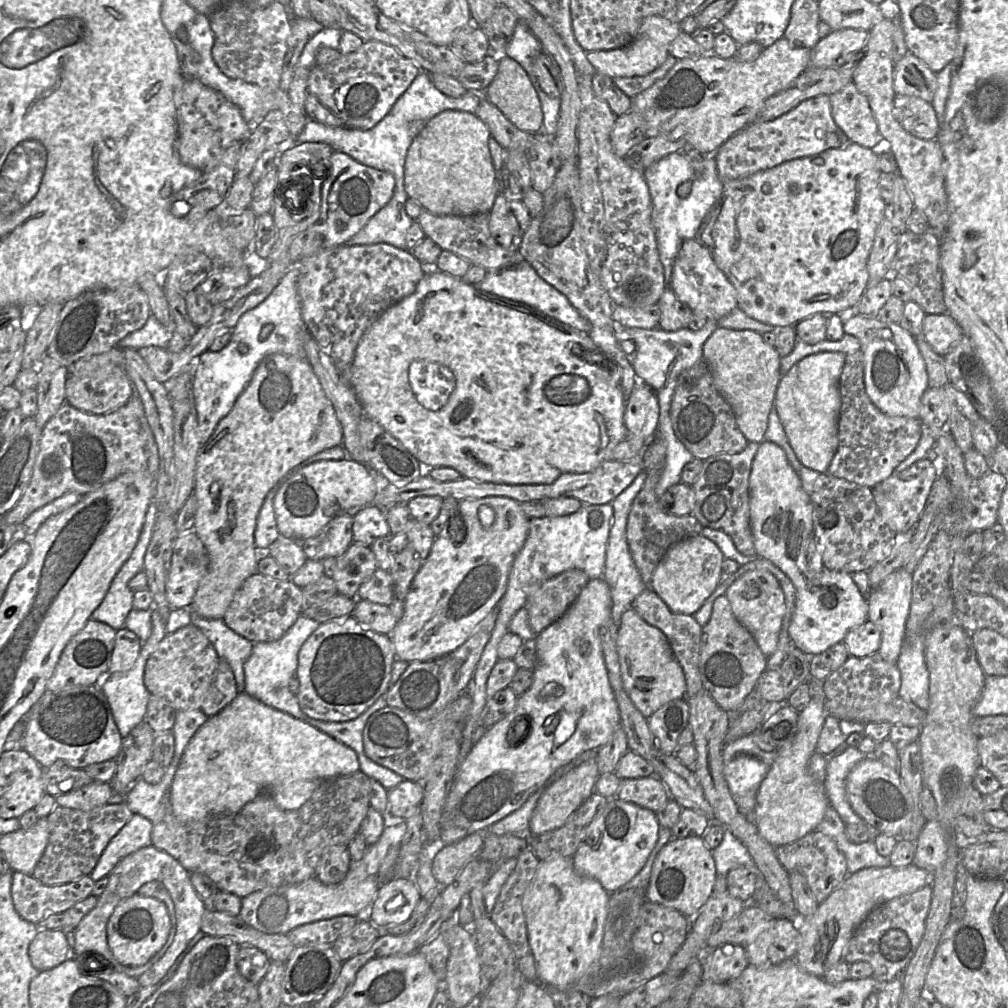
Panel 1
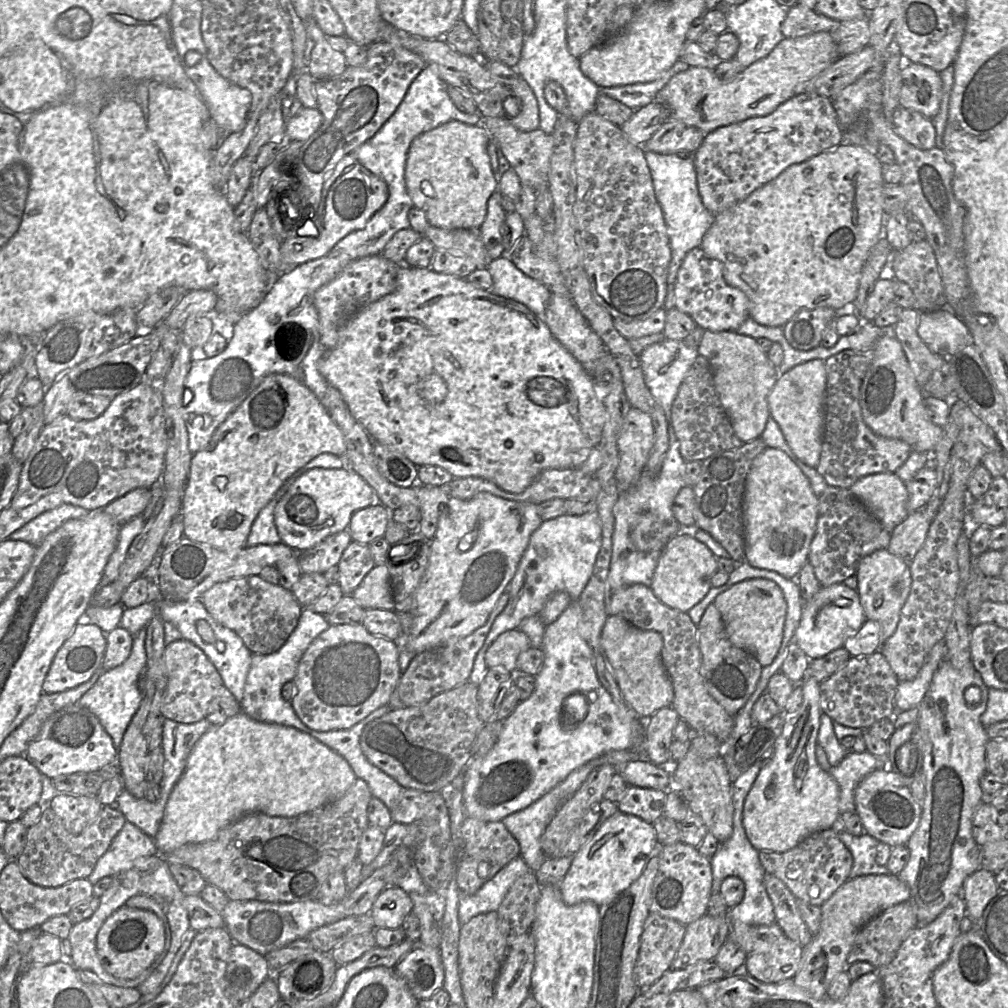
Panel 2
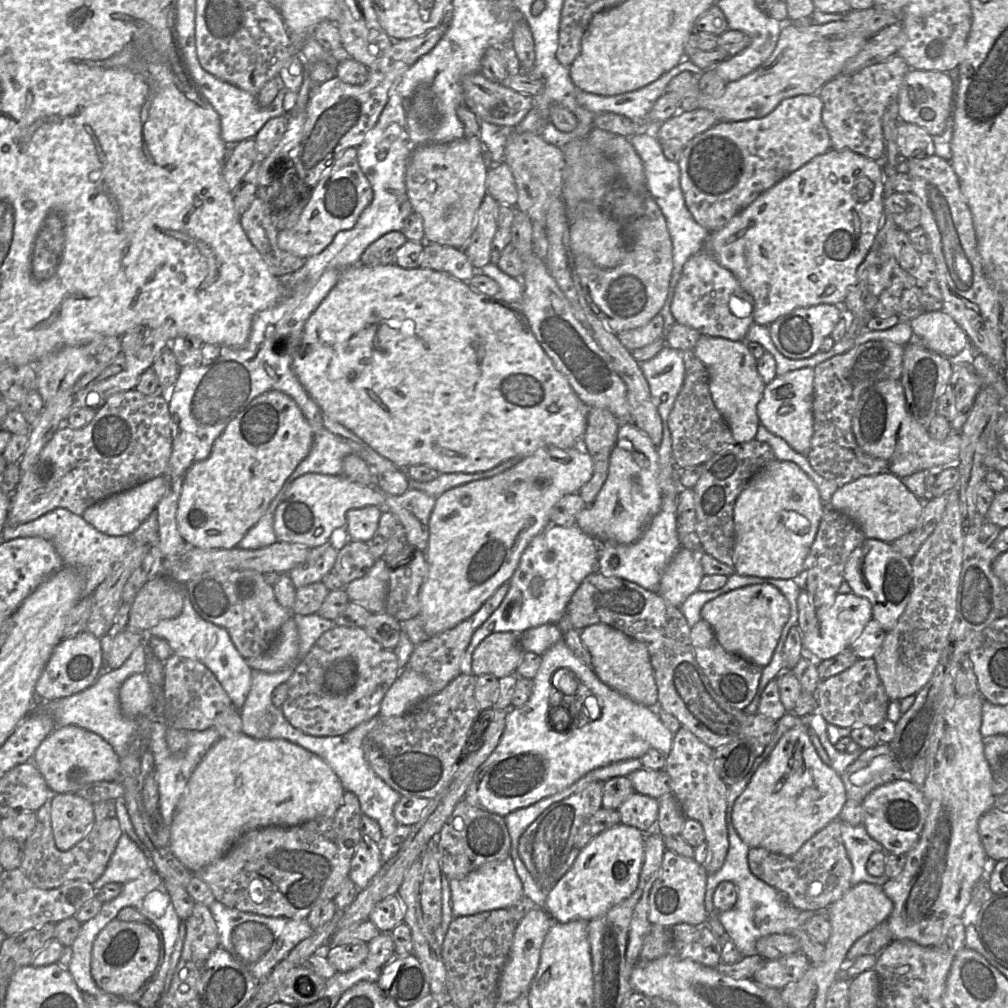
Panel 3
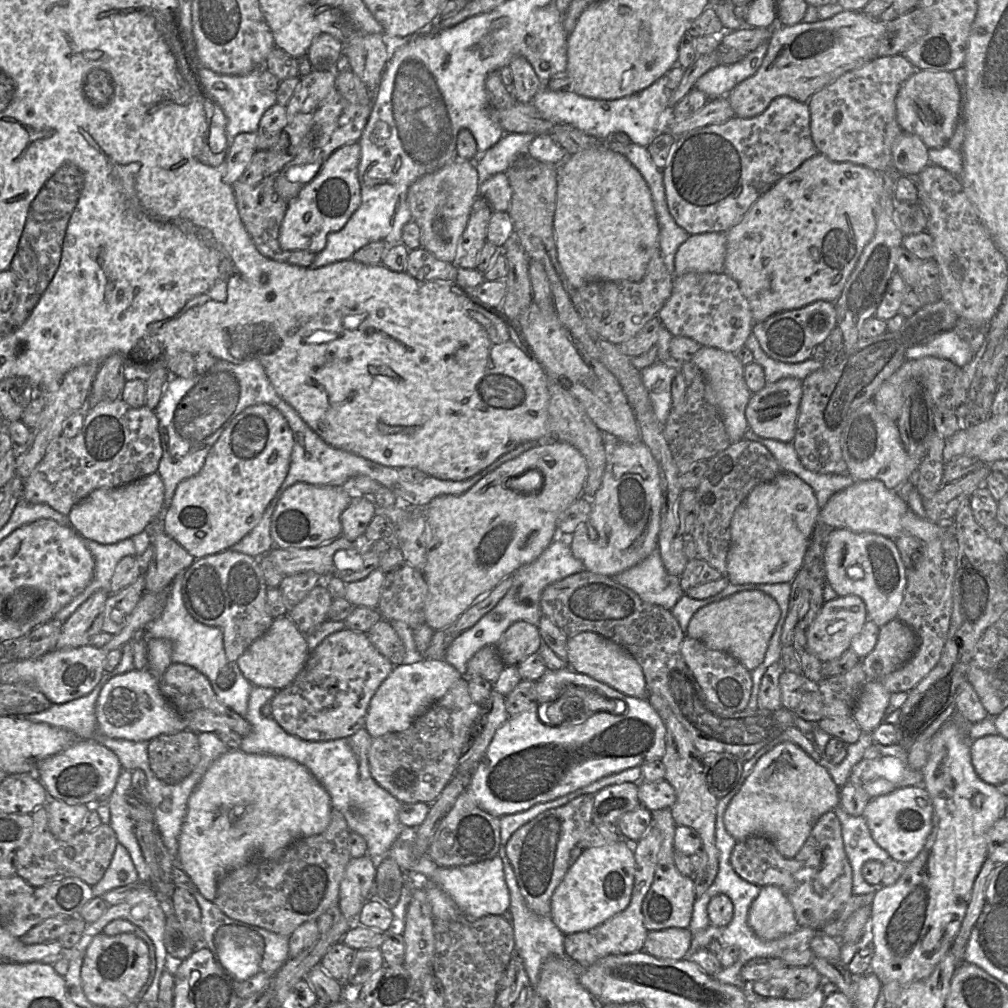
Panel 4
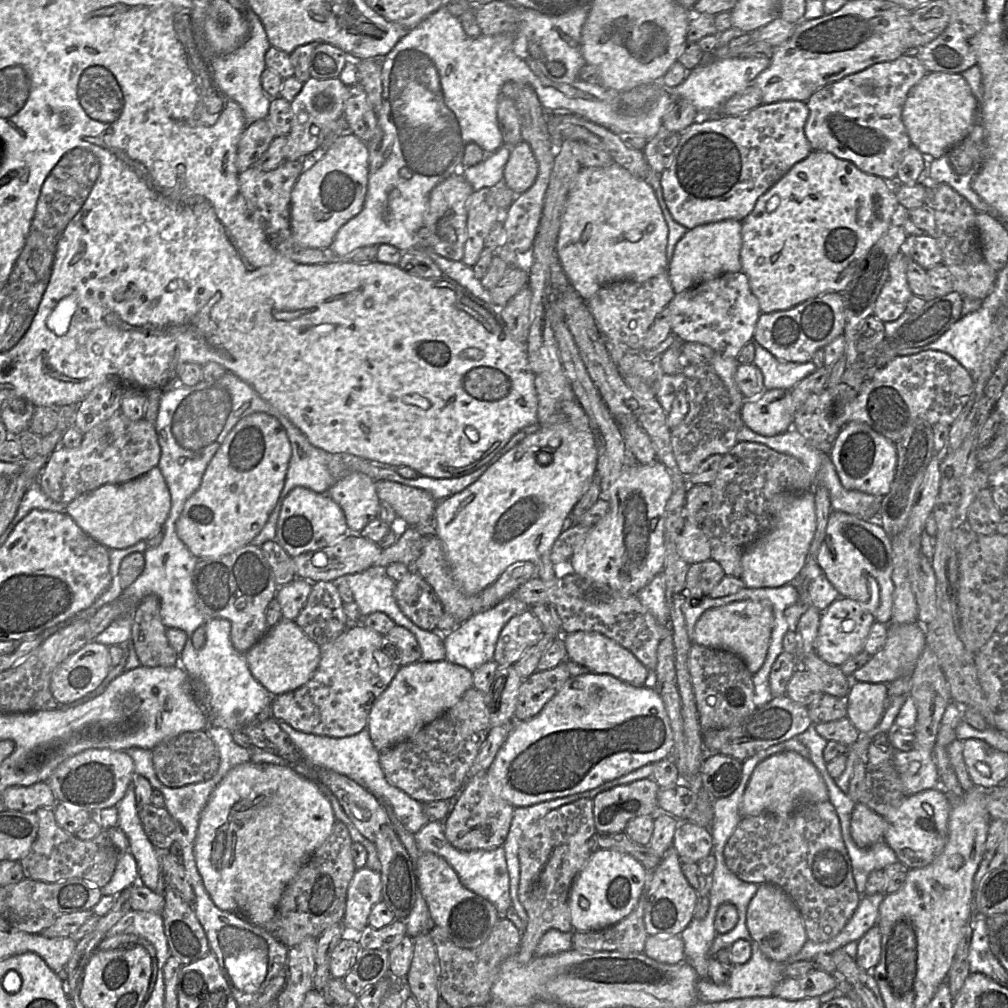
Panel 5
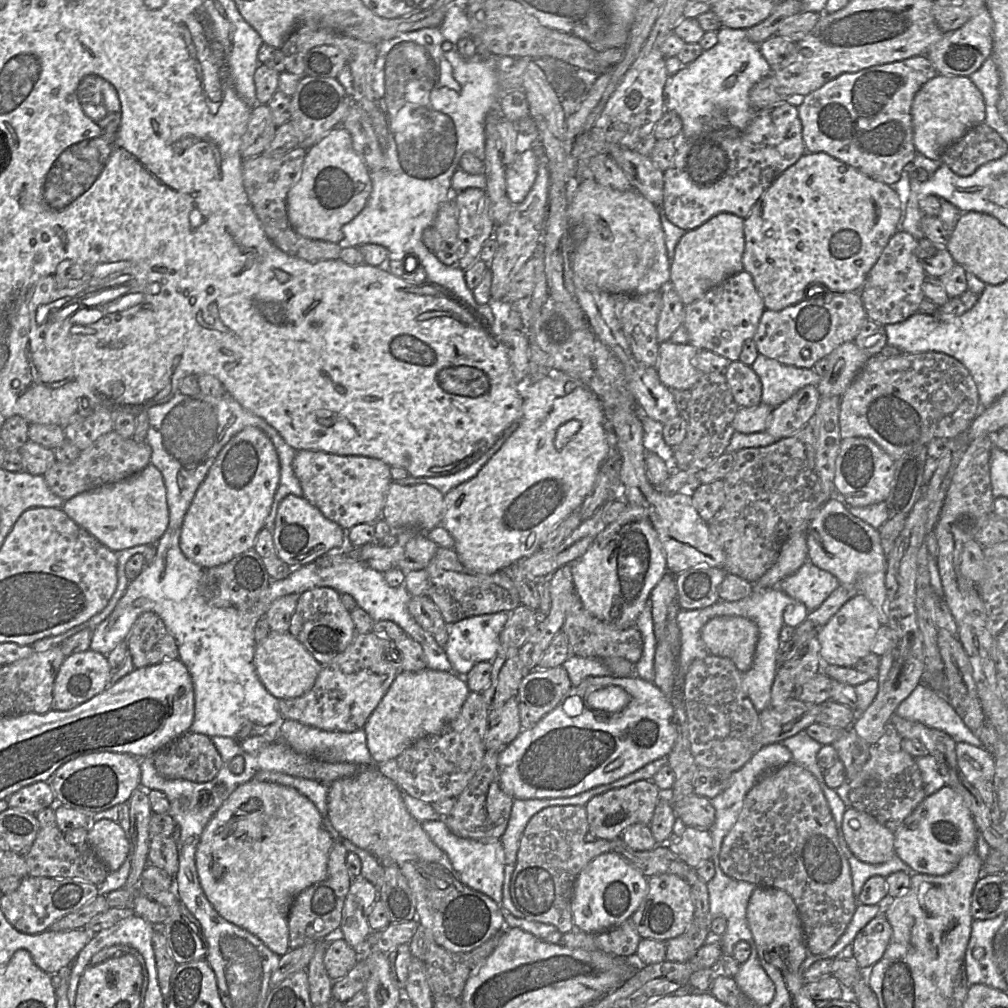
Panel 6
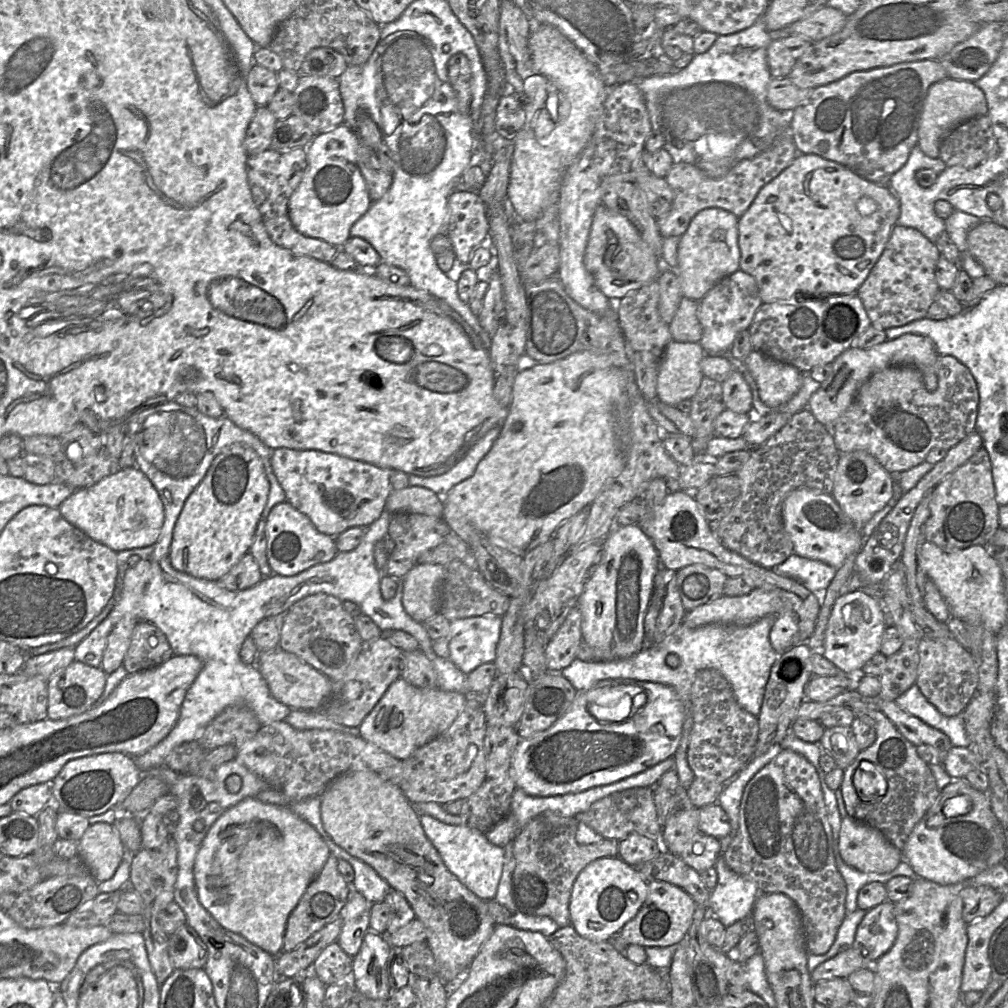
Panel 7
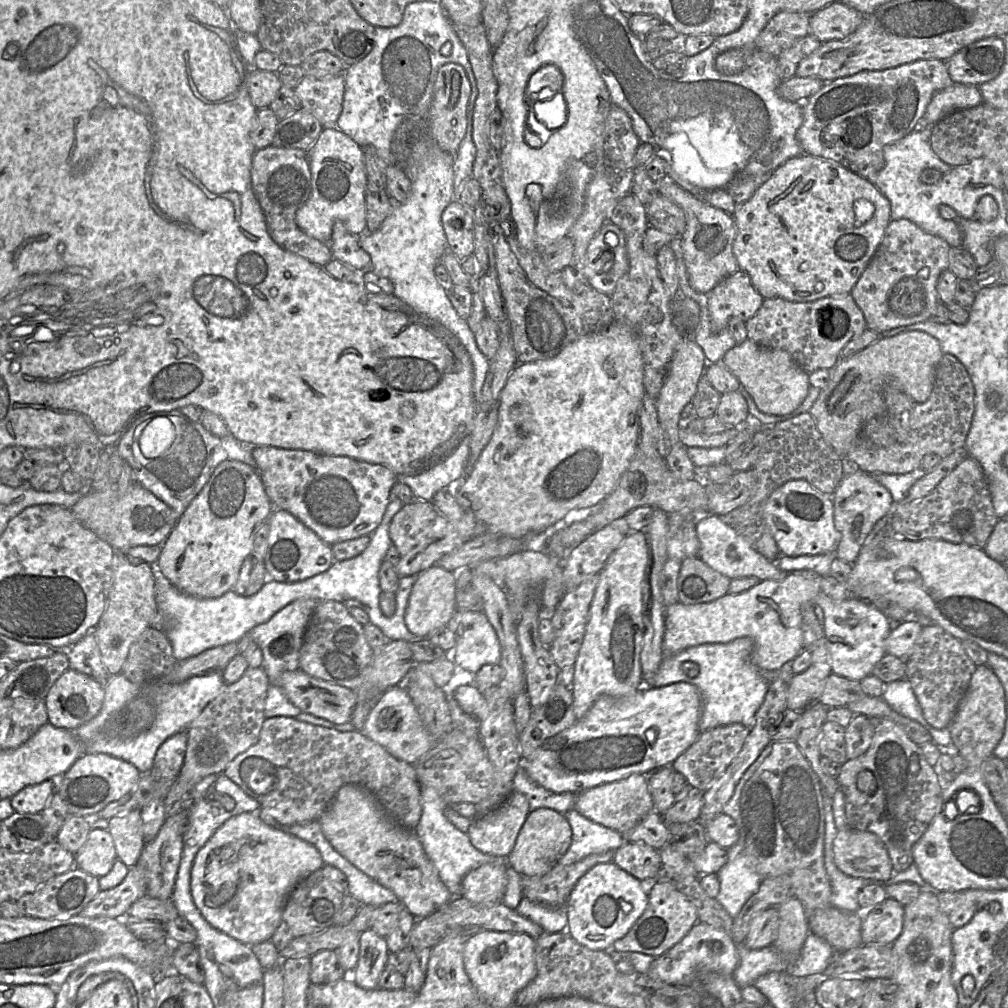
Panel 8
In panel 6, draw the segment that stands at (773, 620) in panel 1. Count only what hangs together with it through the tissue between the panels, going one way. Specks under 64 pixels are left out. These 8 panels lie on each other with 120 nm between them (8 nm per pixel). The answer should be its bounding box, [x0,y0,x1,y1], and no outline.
[701,616,758,669]

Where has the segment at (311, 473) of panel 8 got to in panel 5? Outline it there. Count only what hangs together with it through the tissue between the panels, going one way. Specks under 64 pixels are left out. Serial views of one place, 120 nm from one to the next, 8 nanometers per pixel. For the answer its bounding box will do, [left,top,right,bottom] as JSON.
[327,472,381,534]

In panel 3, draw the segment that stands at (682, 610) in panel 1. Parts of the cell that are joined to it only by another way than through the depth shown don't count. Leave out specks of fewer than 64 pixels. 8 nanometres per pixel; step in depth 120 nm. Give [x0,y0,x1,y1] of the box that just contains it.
[658,546,705,608]

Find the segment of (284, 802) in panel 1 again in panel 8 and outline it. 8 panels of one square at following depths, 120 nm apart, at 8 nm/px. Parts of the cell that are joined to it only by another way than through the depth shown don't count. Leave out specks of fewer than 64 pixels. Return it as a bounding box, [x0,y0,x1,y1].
[191,809,323,945]

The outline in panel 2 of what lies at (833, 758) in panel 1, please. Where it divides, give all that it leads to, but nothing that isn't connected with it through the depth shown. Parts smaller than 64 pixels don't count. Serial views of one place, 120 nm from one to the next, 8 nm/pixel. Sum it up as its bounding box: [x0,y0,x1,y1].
[830,751,888,814]

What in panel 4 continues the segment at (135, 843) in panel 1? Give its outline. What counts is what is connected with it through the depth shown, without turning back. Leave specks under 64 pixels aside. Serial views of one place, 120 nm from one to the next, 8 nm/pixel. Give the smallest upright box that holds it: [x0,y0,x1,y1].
[92,842,139,897]

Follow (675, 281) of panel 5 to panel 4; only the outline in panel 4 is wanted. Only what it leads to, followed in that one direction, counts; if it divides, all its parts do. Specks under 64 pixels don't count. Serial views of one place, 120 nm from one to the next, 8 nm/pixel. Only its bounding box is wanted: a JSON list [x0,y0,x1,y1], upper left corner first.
[674,232,726,274]

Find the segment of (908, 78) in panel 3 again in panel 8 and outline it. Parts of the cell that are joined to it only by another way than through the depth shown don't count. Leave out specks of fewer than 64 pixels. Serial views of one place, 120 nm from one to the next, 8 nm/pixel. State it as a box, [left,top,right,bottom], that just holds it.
[918,83,983,128]

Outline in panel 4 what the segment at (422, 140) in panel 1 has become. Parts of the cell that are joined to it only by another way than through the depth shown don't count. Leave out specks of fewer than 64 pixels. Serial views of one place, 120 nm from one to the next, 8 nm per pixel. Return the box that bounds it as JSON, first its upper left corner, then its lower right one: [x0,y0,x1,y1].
[407,159,480,263]

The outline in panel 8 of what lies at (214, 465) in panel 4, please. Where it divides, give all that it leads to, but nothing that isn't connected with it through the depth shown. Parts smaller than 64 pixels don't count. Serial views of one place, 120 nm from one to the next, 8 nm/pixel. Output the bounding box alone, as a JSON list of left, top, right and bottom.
[156,460,274,599]

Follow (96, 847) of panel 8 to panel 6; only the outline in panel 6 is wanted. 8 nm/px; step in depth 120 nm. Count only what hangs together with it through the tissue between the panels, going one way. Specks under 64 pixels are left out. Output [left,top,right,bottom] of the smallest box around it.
[86,819,130,872]

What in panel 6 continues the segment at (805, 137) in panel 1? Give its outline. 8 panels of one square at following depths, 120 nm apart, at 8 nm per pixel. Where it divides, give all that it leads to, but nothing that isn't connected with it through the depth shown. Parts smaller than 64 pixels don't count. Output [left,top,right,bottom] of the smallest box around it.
[663,100,805,231]

